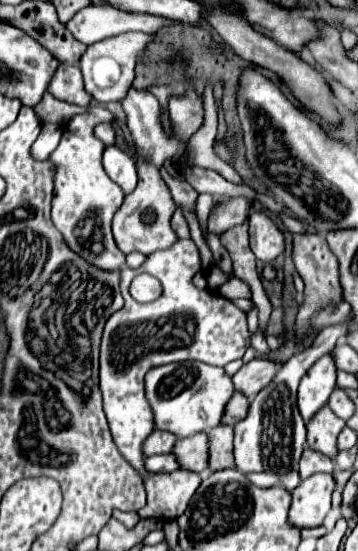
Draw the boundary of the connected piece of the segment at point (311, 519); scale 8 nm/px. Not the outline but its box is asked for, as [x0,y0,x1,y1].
[289,473,335,529]

